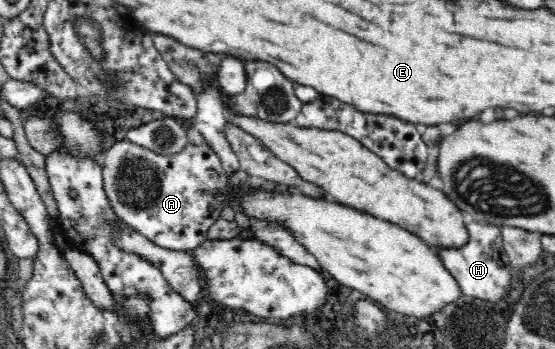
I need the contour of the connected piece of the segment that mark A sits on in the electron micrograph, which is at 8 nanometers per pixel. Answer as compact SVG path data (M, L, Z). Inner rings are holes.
M122 140L100 159L103 189L115 216L161 248L193 250L207 240L207 228L227 206L229 174L207 144L188 145L177 154L157 154Z

